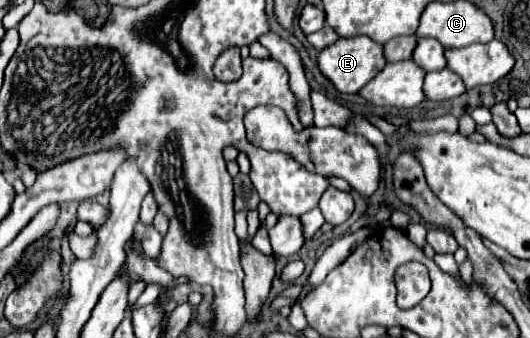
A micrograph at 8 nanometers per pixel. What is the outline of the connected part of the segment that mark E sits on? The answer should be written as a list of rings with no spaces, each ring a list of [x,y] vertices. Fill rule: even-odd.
[[[350,37],[350,39],[338,39],[318,55],[318,69],[320,73],[332,81],[332,85],[340,93],[358,93],[382,67],[386,65],[386,59],[382,55],[382,45],[374,43],[370,37]]]

